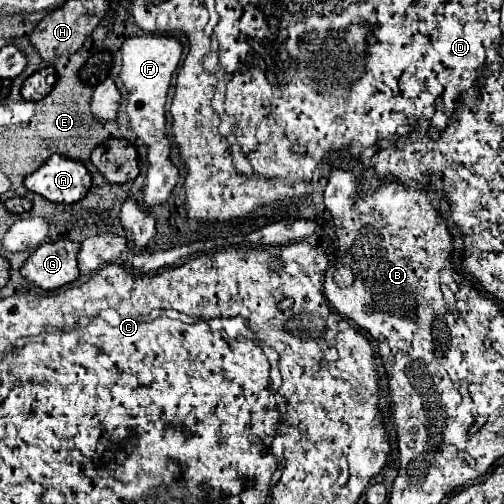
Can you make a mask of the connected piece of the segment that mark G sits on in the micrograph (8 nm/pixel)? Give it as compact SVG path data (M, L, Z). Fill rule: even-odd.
M71 240L41 244L21 266L21 276L43 290L55 290L77 280L77 252L79 244Z

